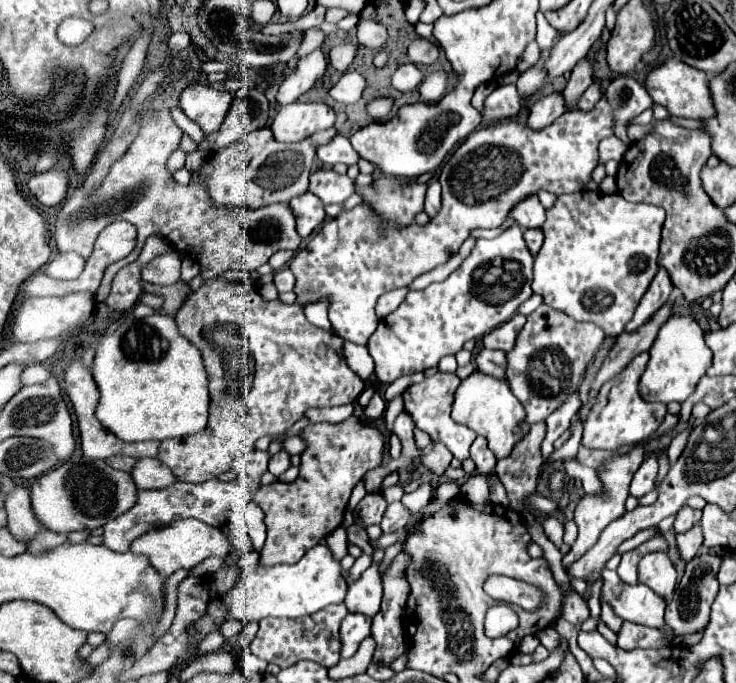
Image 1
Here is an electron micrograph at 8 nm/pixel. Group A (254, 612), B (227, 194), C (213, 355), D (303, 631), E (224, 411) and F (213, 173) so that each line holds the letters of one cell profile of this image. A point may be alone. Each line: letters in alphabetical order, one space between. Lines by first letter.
A
B F
C E
D

